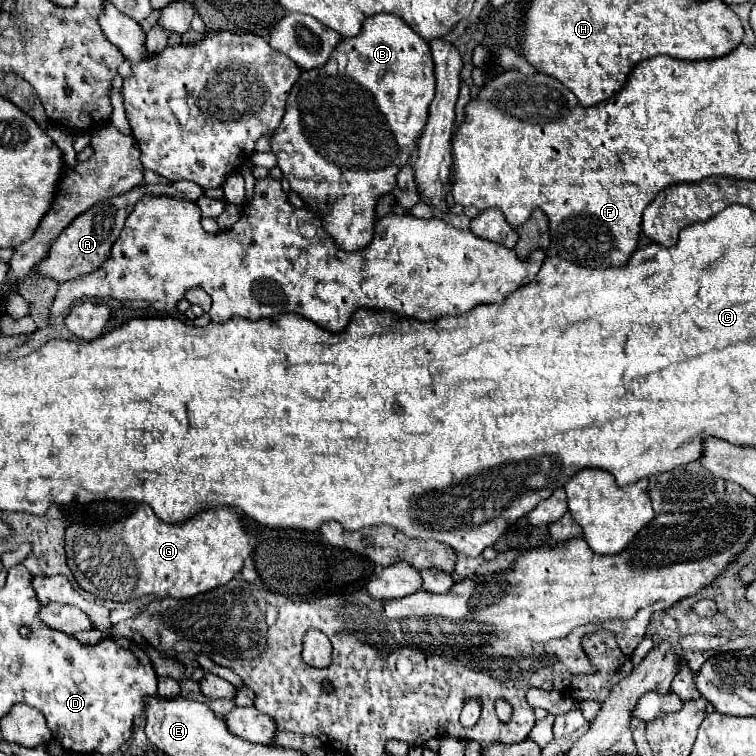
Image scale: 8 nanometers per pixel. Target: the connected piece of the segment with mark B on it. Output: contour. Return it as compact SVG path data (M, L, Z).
M394 14L366 18L362 32L354 38L342 38L326 66L306 70L296 80L286 102L286 114L272 136L272 152L292 190L296 190L310 208L324 214L326 230L340 248L350 252L360 250L372 240L376 200L396 186L396 174L408 162L428 120L434 88L428 42Z

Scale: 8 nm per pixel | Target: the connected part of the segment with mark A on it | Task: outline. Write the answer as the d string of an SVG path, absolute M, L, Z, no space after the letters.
M170 182L170 184L154 184L154 186L138 186L132 188L130 192L112 196L110 200L102 200L98 202L94 208L90 208L90 212L84 212L82 216L78 216L78 220L74 220L66 232L62 232L62 236L58 236L58 240L52 244L46 260L38 262L36 270L40 276L46 278L54 278L58 282L94 272L96 268L102 266L102 262L108 258L110 248L114 244L114 240L118 238L120 230L124 228L124 222L128 218L128 214L132 212L134 204L144 198L144 196L174 196L174 198L184 198L184 200L198 200L202 196L202 188L194 182Z

